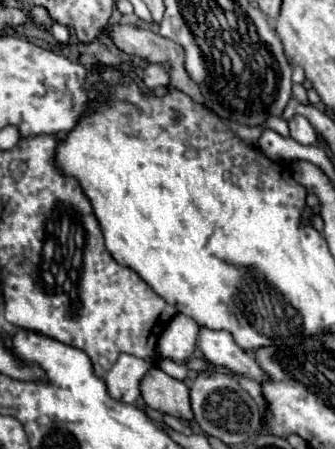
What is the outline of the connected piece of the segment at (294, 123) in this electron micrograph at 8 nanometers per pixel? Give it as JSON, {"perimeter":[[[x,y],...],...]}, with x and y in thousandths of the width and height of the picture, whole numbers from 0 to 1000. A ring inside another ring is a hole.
{"perimeter":[[[904,256],[869,261],[863,265],[863,287],[869,287],[869,305],[881,314],[893,314],[899,323],[946,323],[946,296]]]}

